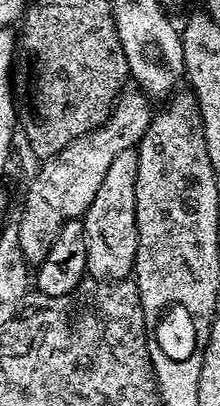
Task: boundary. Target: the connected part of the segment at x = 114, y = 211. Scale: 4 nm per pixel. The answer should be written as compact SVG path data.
M126 150L115 156L89 208L83 214L87 238L87 275L97 280L117 282L134 270L137 254L136 180L137 151Z

